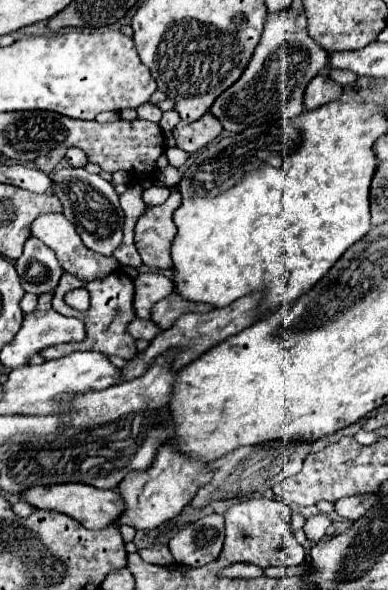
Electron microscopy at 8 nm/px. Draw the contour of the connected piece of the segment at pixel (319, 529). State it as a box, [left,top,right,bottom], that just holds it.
[303,513,331,543]

